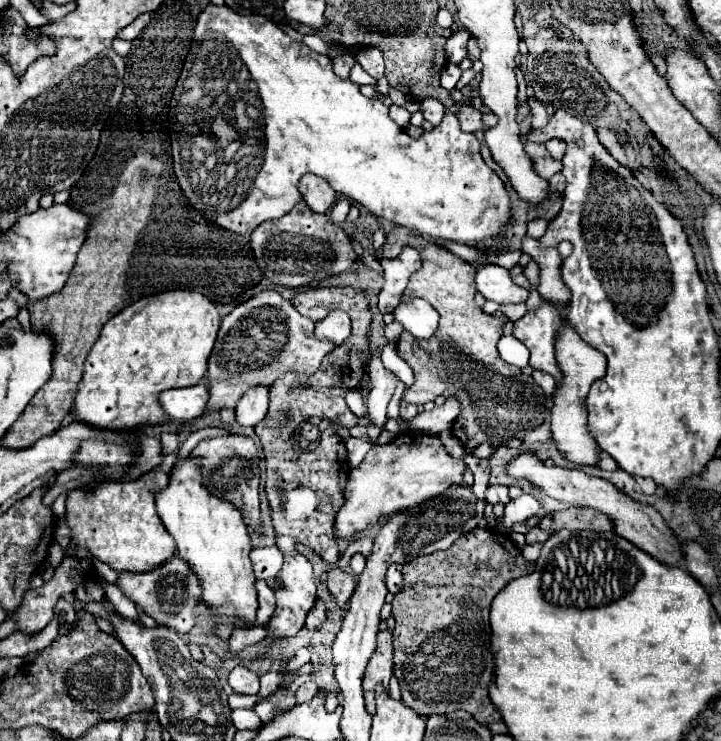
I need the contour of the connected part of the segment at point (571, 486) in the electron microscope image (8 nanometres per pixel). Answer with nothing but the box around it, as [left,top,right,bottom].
[507,453,685,567]

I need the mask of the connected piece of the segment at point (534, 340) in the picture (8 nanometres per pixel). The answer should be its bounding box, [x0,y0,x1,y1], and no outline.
[513,303,563,379]

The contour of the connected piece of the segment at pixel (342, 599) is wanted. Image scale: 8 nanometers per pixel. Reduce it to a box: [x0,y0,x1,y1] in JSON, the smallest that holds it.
[329,571,355,609]

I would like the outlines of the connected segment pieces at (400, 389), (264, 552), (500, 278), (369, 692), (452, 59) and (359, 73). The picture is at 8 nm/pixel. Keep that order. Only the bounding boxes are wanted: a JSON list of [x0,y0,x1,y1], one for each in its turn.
[[387,381,405,418],[251,545,283,579],[475,265,529,305],[363,631,393,715],[445,29,471,64],[349,63,377,87]]

